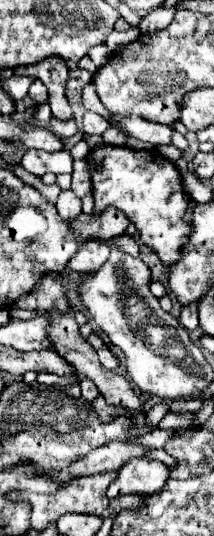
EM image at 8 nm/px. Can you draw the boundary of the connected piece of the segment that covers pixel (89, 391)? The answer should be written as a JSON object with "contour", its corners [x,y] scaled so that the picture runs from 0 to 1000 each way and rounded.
{"contour":[[[393,705],[383,713],[374,713],[374,728],[383,728],[383,743],[402,746],[402,750],[430,750],[467,731],[458,731],[458,724],[449,724],[449,716],[430,713],[430,709],[411,709],[411,705]]]}

